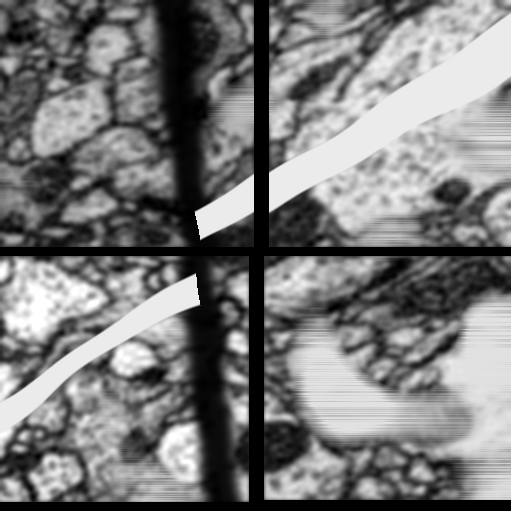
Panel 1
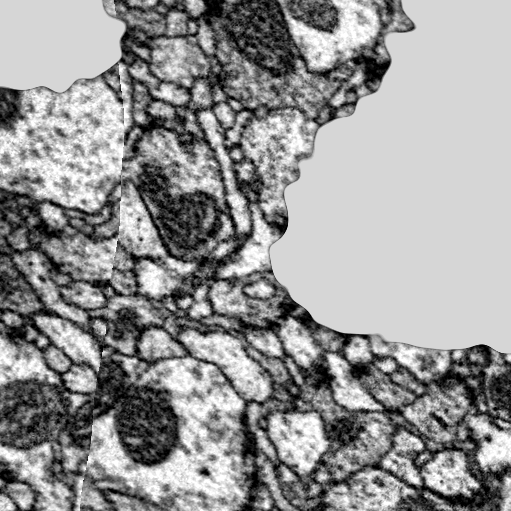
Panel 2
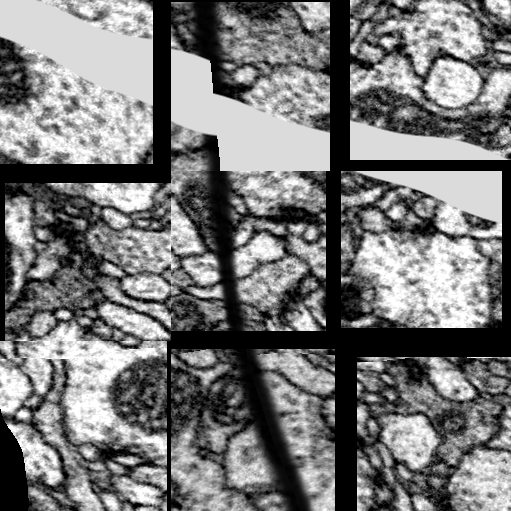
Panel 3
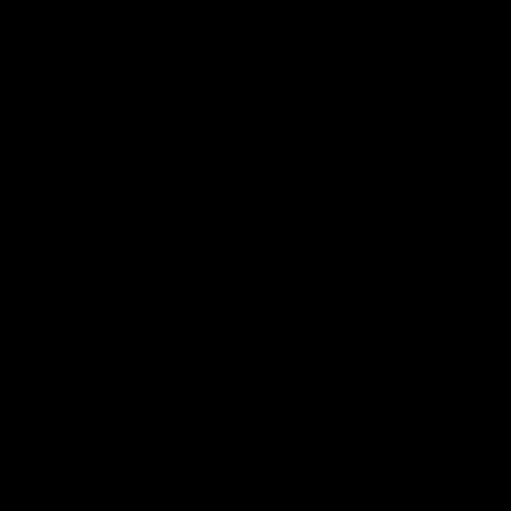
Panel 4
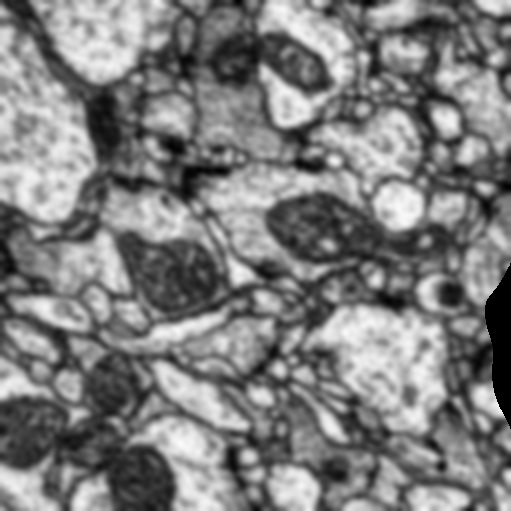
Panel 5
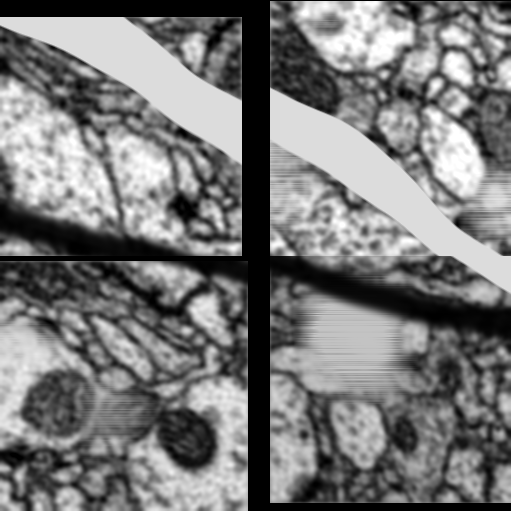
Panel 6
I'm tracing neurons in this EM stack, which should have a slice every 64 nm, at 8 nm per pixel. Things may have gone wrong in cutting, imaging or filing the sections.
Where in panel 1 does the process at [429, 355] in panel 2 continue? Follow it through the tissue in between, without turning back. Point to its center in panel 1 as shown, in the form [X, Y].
[32, 310]

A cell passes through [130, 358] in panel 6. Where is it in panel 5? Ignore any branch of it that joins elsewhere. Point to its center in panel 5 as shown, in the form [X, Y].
[26, 337]

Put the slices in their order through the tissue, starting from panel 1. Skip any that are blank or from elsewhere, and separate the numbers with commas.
1, 6, 2, 3, 5

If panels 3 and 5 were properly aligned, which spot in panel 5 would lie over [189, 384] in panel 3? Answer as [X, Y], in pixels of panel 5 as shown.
[55, 420]

